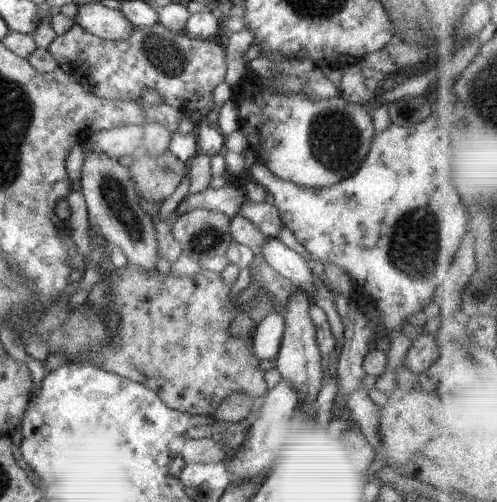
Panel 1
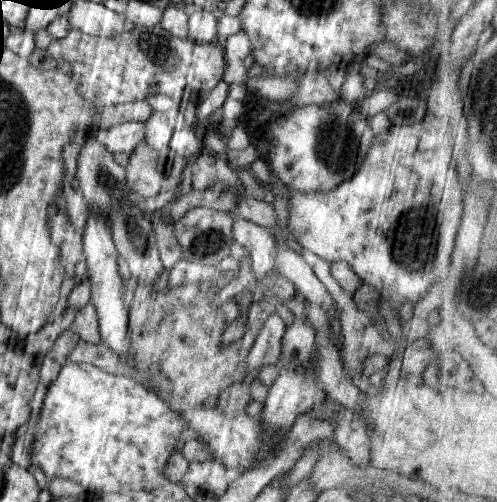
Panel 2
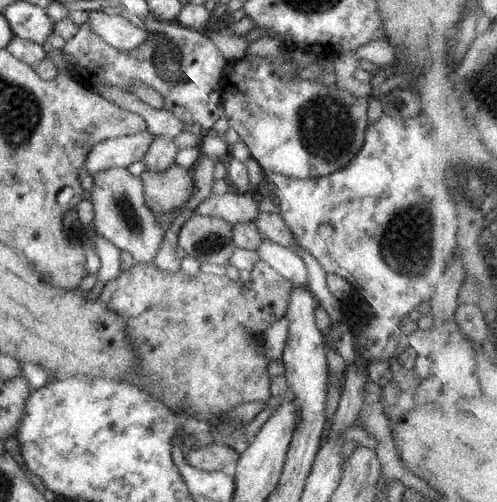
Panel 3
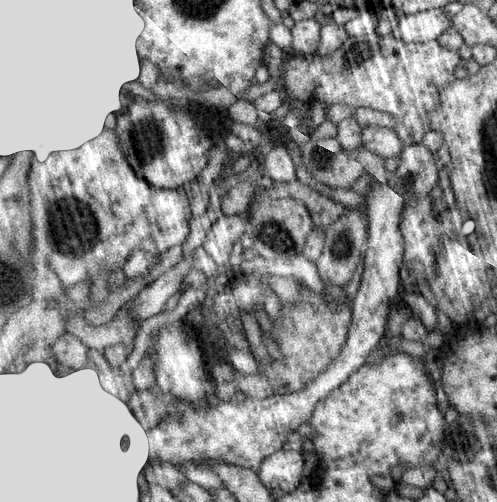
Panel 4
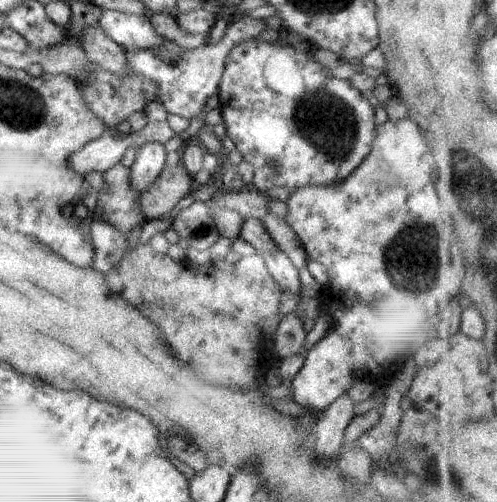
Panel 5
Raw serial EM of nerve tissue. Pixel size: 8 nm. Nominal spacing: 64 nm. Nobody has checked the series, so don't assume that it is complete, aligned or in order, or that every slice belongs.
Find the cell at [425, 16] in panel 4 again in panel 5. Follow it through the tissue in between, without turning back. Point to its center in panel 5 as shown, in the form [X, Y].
[130, 31]

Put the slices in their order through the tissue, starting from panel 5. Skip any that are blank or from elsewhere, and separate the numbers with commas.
5, 3, 1, 2, 4

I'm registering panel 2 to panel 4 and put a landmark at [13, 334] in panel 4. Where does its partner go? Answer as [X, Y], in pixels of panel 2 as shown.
[472, 343]

